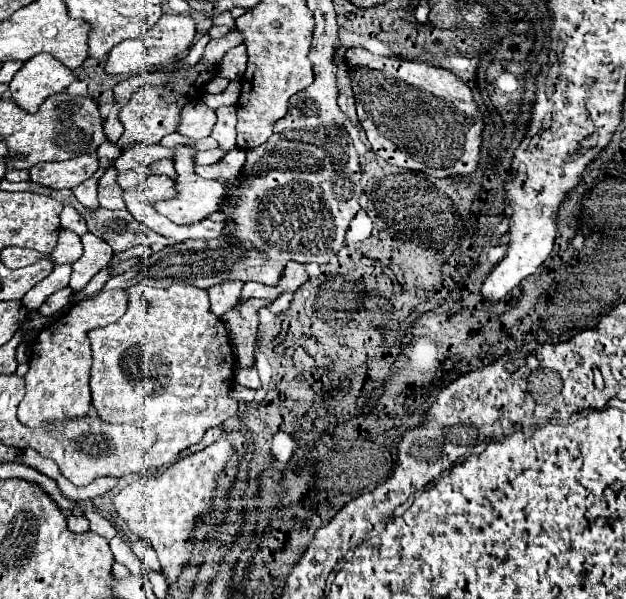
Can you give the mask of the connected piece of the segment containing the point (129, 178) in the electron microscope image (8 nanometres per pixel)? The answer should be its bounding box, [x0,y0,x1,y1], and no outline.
[117,170,139,188]

